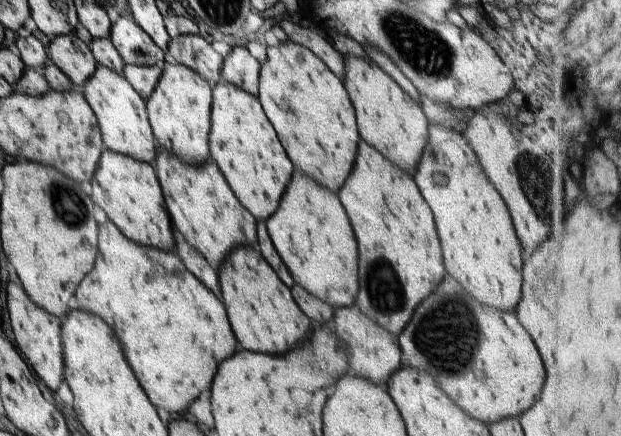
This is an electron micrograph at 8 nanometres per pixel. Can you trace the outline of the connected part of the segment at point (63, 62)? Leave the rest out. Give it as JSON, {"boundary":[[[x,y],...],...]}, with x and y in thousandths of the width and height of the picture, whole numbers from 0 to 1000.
{"boundary":[[[122,76],[89,83],[81,96],[76,110],[77,131],[116,186],[119,200],[132,204],[142,179],[148,177],[156,149],[143,103]]]}

